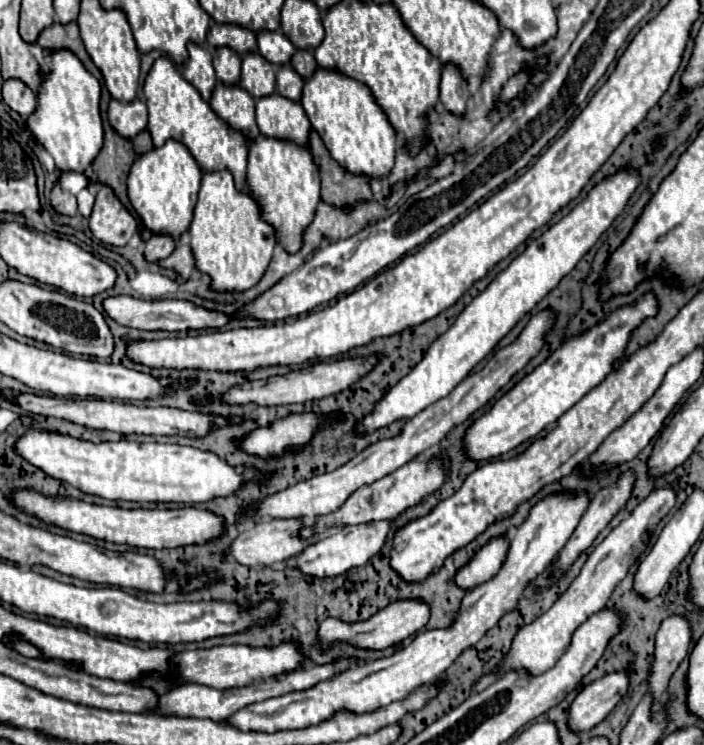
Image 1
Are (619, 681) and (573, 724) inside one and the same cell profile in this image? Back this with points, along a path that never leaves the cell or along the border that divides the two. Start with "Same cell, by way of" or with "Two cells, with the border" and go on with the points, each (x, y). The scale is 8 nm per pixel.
Same cell, by way of (577, 718)

